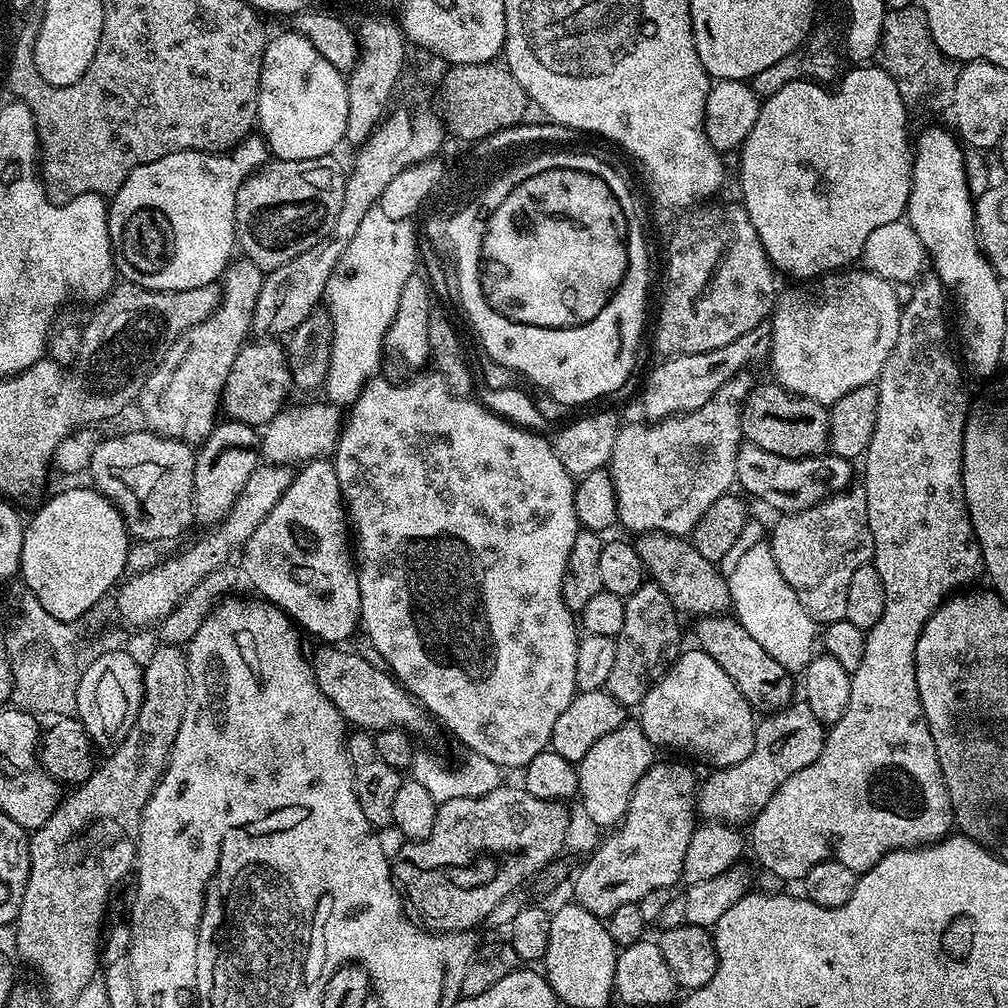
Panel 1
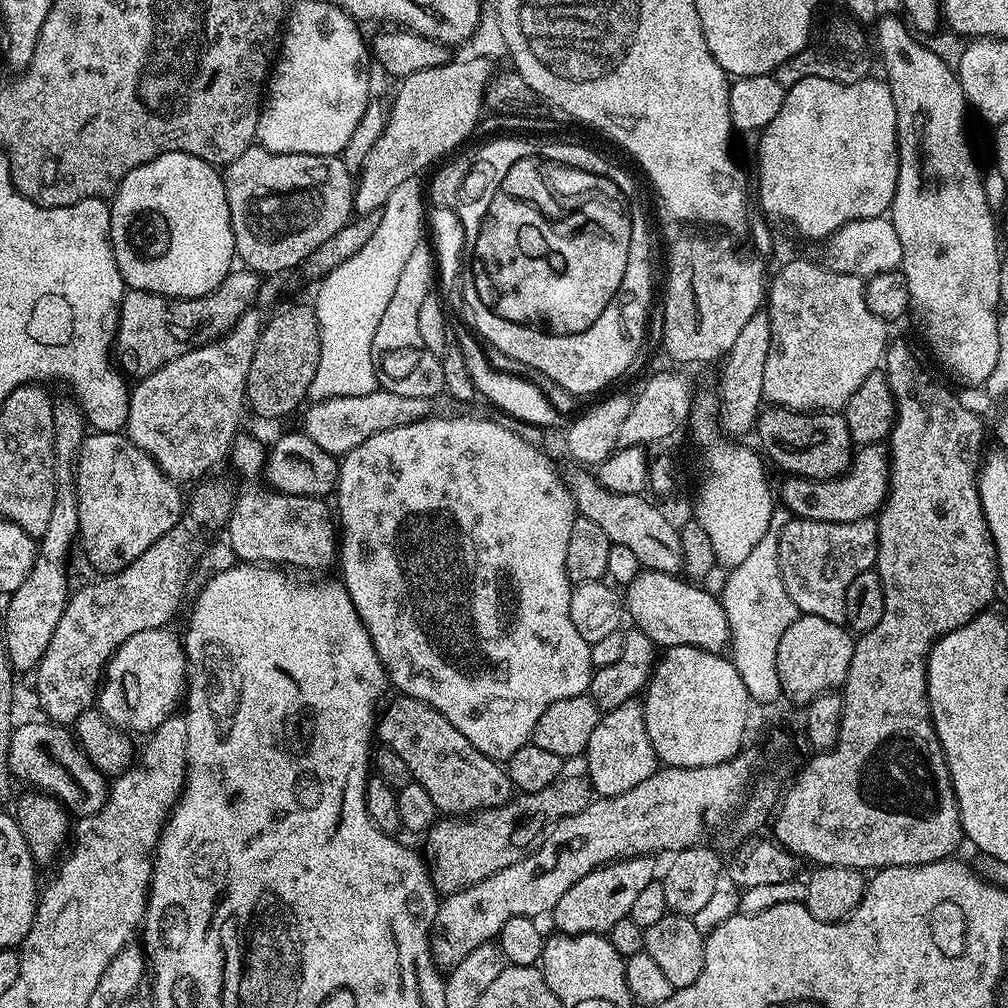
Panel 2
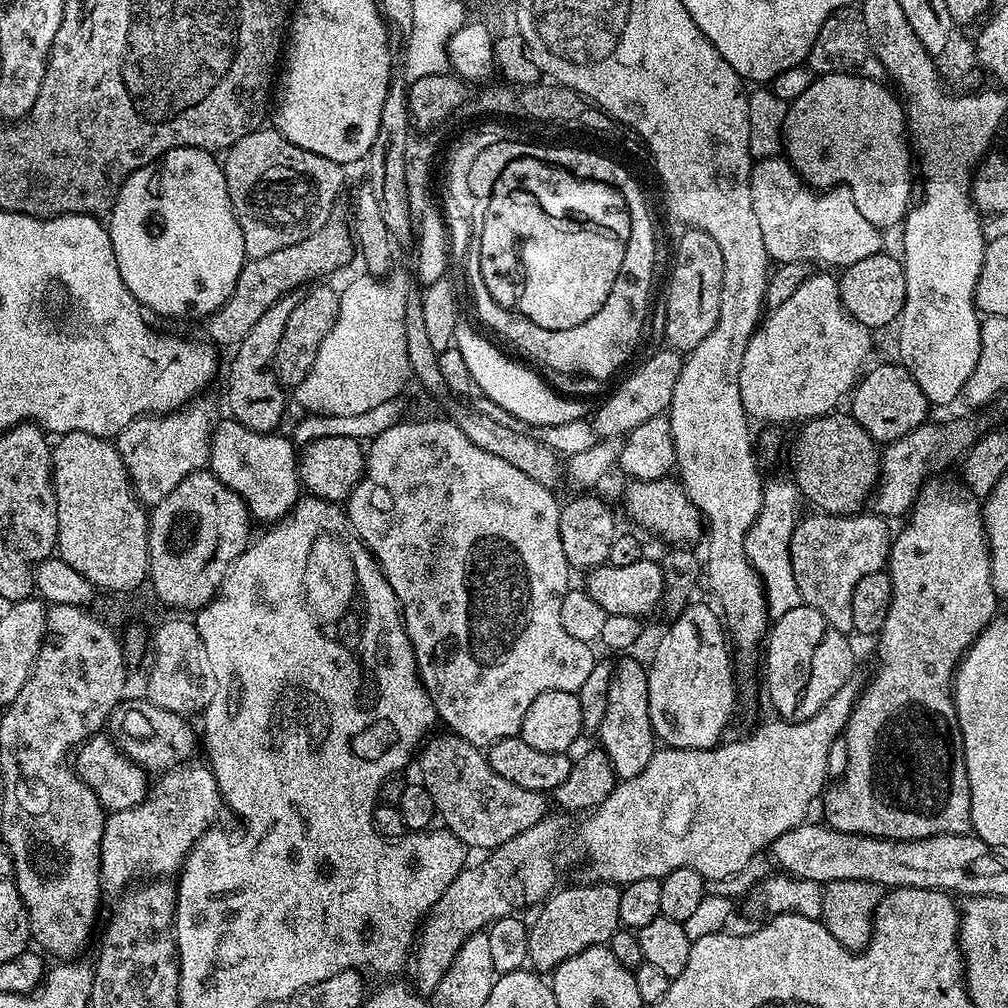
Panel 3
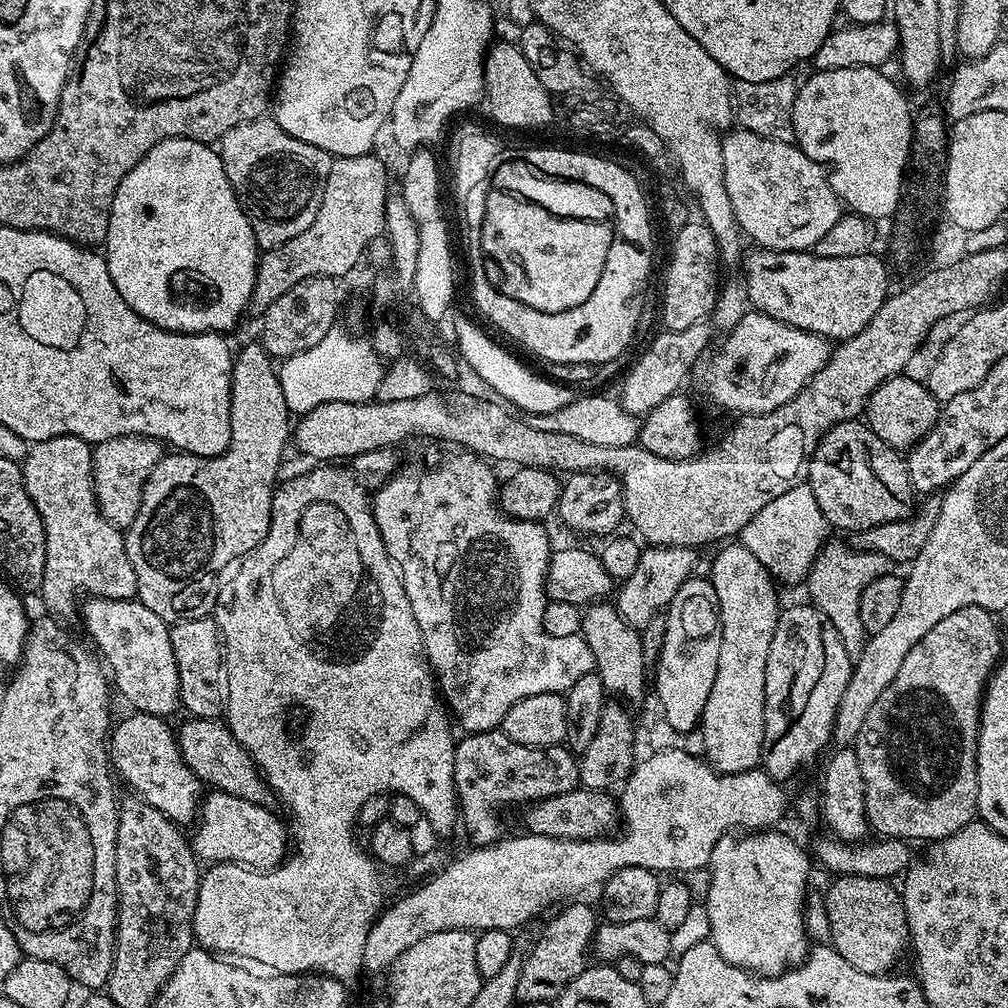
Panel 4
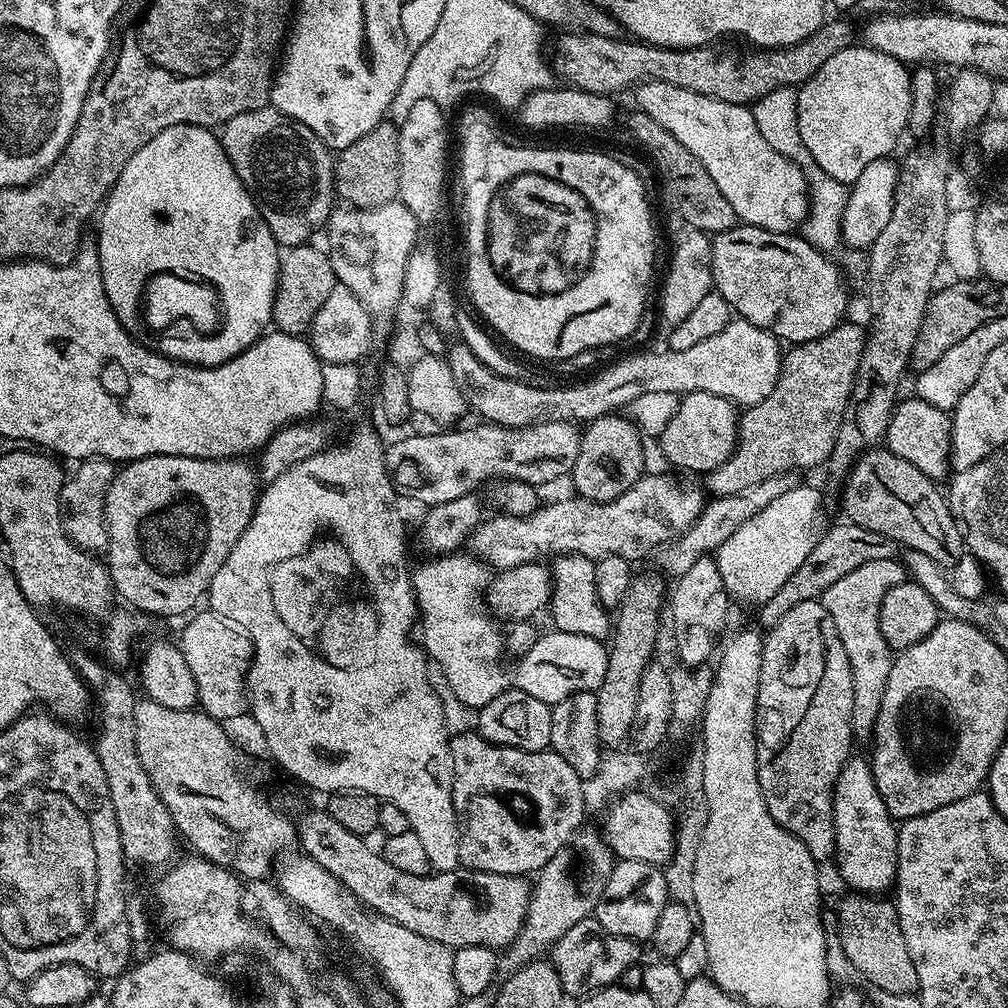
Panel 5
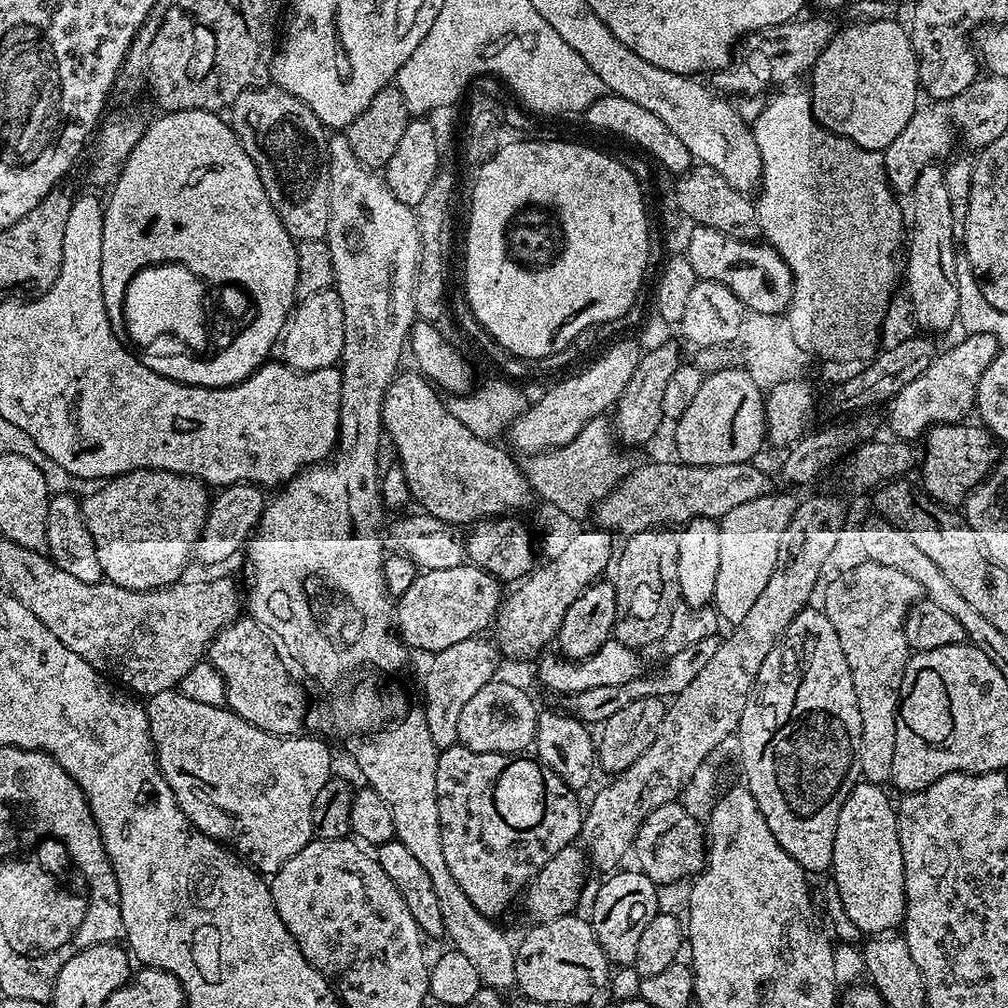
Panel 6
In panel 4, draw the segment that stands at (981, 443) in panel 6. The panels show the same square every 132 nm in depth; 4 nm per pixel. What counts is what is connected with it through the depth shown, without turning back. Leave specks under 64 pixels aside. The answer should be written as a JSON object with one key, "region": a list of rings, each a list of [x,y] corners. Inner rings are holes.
{"region":[[[909,374],[891,376],[882,386],[872,391],[866,409],[866,423],[882,442],[897,450],[907,450],[920,441],[936,424],[942,407],[941,401],[934,398],[923,379],[915,380]]]}

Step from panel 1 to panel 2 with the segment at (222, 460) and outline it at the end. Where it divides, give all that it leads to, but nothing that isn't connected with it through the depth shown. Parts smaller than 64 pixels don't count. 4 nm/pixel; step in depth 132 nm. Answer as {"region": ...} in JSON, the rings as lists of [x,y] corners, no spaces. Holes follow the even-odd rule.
{"region":[[[205,479],[186,500],[180,521],[158,538],[150,550],[146,550],[121,572],[96,578],[93,584],[71,593],[61,621],[54,630],[54,638],[40,663],[34,669],[36,696],[48,711],[47,719],[61,726],[75,722],[87,708],[98,700],[98,689],[104,678],[108,659],[126,638],[142,630],[171,625],[184,591],[188,588],[188,575],[196,568],[204,552],[204,539],[208,528],[220,528],[232,519],[234,492],[220,480]]]}

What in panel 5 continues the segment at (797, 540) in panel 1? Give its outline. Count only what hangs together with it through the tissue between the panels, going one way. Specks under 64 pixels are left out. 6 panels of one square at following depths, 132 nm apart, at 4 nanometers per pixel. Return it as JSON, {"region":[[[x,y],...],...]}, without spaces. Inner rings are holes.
{"region":[[[899,559],[865,562],[834,582],[822,597],[824,609],[832,616],[834,630],[838,630],[838,638],[842,638],[846,658],[850,658],[850,674],[854,682],[852,734],[857,741],[871,741],[872,733],[876,730],[882,694],[886,690],[894,659],[893,648],[887,644],[879,629],[878,614],[882,598],[886,596],[886,590],[890,590],[890,586],[900,584],[905,579],[906,569]]]}

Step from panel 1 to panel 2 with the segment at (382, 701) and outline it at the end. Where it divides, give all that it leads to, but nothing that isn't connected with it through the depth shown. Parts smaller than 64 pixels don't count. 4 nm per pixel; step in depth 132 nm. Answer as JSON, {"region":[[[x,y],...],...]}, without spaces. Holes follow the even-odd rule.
{"region":[[[403,694],[393,697],[392,701],[387,701],[388,709],[379,713],[375,735],[383,747],[394,750],[394,754],[399,754],[402,762],[410,766],[413,781],[421,784],[426,794],[434,798],[437,813],[463,816],[496,808],[512,799],[514,789],[507,771],[482,754],[466,734],[454,730],[454,726],[426,702]]]}

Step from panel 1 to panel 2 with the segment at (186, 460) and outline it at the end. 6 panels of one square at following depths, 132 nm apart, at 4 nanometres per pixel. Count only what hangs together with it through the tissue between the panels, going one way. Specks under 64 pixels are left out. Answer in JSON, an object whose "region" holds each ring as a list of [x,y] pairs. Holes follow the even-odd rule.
{"region":[[[93,431],[84,437],[77,458],[76,486],[78,540],[100,574],[127,568],[180,521],[186,507],[185,497],[180,497],[181,485],[120,432]]]}

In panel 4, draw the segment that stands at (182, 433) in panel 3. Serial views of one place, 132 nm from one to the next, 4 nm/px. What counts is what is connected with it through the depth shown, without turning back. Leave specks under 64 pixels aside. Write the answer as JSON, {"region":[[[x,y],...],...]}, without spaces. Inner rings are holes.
{"region":[[[123,436],[95,445],[92,450],[92,481],[100,515],[116,528],[128,529],[134,518],[138,518],[138,506],[142,502],[142,490],[150,478],[150,470],[158,466],[165,455],[165,445],[148,436]]]}

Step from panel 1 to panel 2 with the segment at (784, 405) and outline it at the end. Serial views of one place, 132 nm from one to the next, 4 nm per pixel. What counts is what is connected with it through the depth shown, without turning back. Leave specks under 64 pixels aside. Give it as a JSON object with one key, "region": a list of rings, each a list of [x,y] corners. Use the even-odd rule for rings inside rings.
{"region":[[[768,406],[756,417],[754,436],[760,439],[759,447],[763,455],[769,461],[772,459],[784,474],[805,476],[811,480],[829,480],[831,476],[841,476],[852,465],[854,445],[850,430],[839,411],[802,412]]]}

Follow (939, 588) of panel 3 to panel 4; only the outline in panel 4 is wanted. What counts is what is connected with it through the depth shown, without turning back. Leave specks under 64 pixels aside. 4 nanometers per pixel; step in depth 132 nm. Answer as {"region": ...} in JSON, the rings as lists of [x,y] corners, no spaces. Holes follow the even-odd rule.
{"region":[[[966,606],[938,622],[906,654],[898,678],[882,690],[882,698],[870,706],[854,749],[865,783],[865,816],[877,837],[889,840],[935,842],[962,830],[977,819],[978,770],[976,751],[980,733],[980,708],[986,685],[1002,659],[997,617],[978,606]]]}

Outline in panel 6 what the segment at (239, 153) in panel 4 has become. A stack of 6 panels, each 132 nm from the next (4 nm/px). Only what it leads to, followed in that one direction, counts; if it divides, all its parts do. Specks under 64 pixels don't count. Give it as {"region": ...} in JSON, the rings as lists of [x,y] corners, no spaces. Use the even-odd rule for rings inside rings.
{"region":[[[265,86],[238,94],[238,98],[230,109],[230,123],[232,131],[240,139],[240,145],[244,147],[246,154],[250,154],[250,162],[254,162],[258,170],[258,178],[262,178],[266,198],[270,198],[282,226],[286,226],[293,241],[325,239],[330,222],[328,136],[324,125],[314,114],[314,110],[310,110],[306,102],[302,102],[286,90],[275,86]]]}

